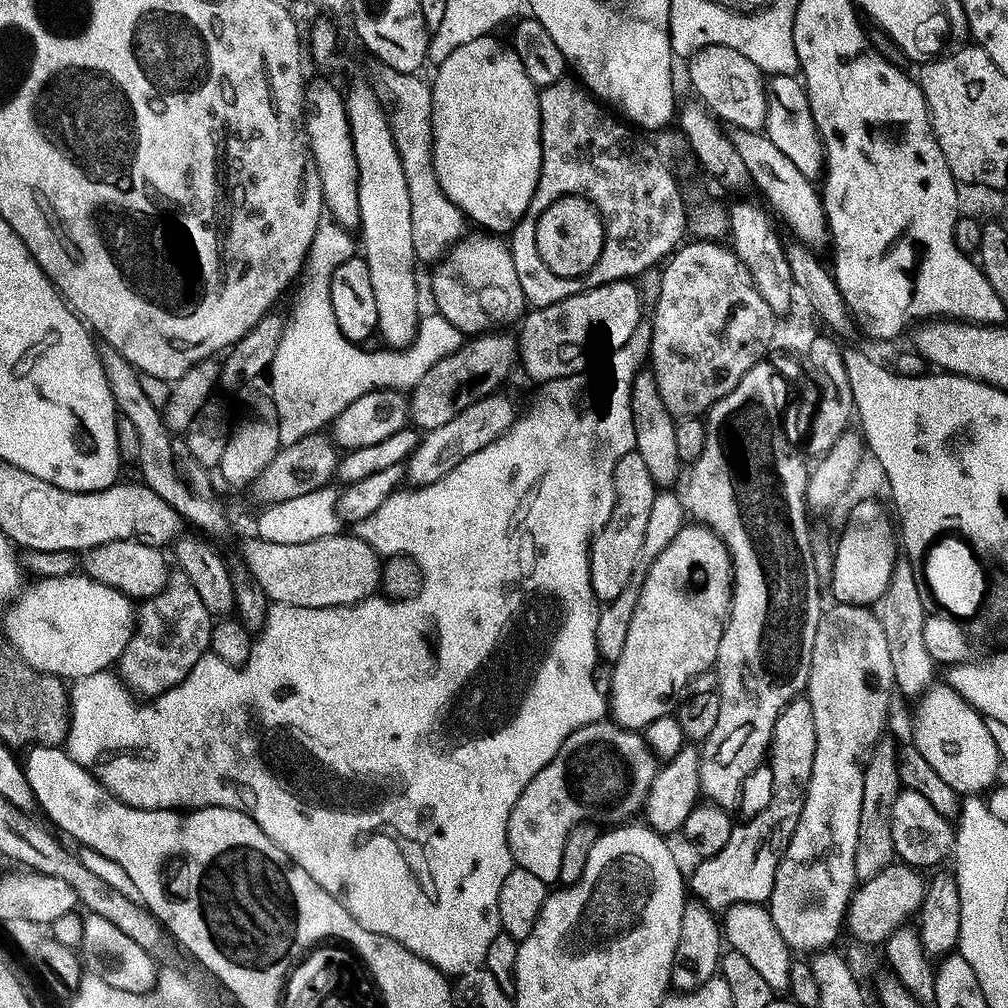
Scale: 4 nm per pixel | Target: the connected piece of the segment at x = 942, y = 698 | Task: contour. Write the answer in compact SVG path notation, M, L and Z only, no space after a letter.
M946 682L933 683L915 704L911 746L914 751L922 754L922 758L926 758L930 766L934 766L934 774L938 774L938 778L942 778L942 782L946 782L946 786L953 788L957 794L987 793L997 783L996 775L1002 771L998 746L994 746L994 738L990 738L988 720L970 707Z

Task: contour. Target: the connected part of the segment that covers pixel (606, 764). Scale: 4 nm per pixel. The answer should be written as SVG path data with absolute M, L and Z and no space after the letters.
M607 719L597 720L570 734L566 742L558 750L558 754L522 790L522 798L514 802L514 810L510 814L508 823L508 845L512 851L512 858L517 868L530 870L537 878L546 882L556 882L560 879L562 866L562 846L566 846L566 838L572 833L574 825L589 819L588 812L596 812L609 804L616 808L617 821L628 822L632 816L643 809L646 794L654 782L658 771L658 762L644 742L643 735L631 728L621 728L615 722Z

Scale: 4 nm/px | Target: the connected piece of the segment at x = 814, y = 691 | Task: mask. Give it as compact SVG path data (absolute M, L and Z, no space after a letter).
M833 603L832 609L825 611L818 622L818 630L814 633L814 654L810 666L810 678L806 689L806 699L812 704L814 714L814 730L816 731L816 749L814 750L814 770L810 774L808 793L802 806L802 818L786 846L784 856L780 859L780 865L774 878L774 890L772 897L766 901L766 907L771 914L774 926L779 934L788 944L793 953L808 952L815 954L827 949L836 940L836 935L842 932L842 923L845 921L848 911L848 901L857 887L856 871L854 870L854 850L858 846L858 818L862 814L862 778L864 767L874 750L874 746L882 739L880 732L884 728L884 719L888 716L888 691L893 691L894 681L892 678L892 667L890 666L890 650L886 650L886 634L882 634L882 622L877 618L871 607L858 604Z

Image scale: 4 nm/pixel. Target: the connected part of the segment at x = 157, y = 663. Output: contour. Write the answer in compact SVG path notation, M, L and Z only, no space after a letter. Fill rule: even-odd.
M173 575L160 595L139 605L135 629L118 661L118 675L124 681L125 688L140 698L155 698L163 692L177 688L209 651L213 625L214 617L206 606L202 606L202 598L198 598L194 586L190 586L183 575Z

